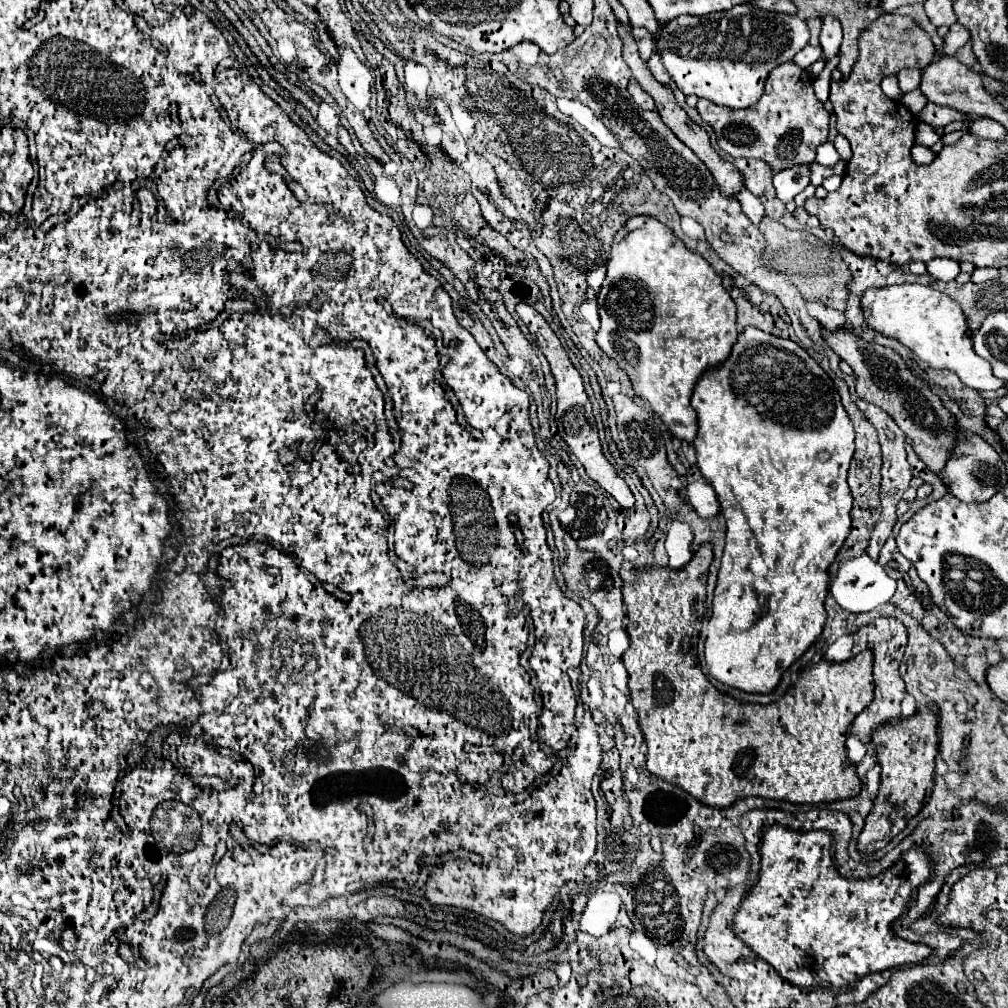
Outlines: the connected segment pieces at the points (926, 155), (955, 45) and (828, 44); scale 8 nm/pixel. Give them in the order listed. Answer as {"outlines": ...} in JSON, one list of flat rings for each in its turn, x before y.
{"outlines":[[[914,144,910,152,912,152,912,160,914,160,916,164,930,164,930,162,936,158,936,154,934,154,930,148,920,146,920,144]],[[952,24,948,36,944,38,944,48,950,48,950,54,954,54,958,48,962,48,966,42,970,40,968,30,964,30,964,26,960,24]],[[834,16,824,18,822,32,820,32,820,48,822,48,822,60,832,60,840,52,840,38,842,38,842,28,840,22]]]}

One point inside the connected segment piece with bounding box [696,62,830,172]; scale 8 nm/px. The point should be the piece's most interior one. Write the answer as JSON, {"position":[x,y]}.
{"position":[784,128]}

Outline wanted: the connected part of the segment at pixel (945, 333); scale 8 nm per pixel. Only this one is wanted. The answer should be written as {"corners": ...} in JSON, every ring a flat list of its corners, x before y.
{"corners":[[900,284,900,286,884,286,884,288,868,288,864,290,862,298,860,298,860,306,864,310,864,320,868,324,870,330,886,336,886,338,894,338,900,344,904,344,918,362,924,362,928,368,932,370,948,370,954,372,964,386,968,388,976,388,976,390,998,390,1002,388,1006,382,996,378,990,370,990,364,984,362,984,358,976,356,972,350,972,332,968,326,968,318,966,314,960,310,960,304,952,298,948,298,946,294,934,290,932,286,922,286,922,284]]}

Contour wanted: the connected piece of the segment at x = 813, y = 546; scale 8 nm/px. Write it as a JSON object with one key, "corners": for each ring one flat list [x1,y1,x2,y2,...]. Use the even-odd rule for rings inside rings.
{"corners":[[746,328,738,342,732,348,732,354,728,362,724,362,720,368,708,370,696,384,696,390,692,394,692,408,698,414,698,436,694,440,696,456,698,456,698,468,702,476,712,484,716,490,718,502,722,506,722,516,726,520,726,546,722,564,718,570,718,584,714,590,714,602,712,602,712,618,708,622,708,636,706,636,706,650,704,650,704,662,706,670,712,678,718,682,738,688,748,694,770,694,780,678,782,672,786,672,810,646,812,642,822,634,824,622,826,622,826,610,824,600,828,596,830,586,830,574,828,568,836,560,836,554,844,540,848,538,848,530,852,526,850,510,852,510,852,492,846,482,850,460,854,454,854,428,848,420,848,414,840,402,840,396,834,390,832,380,826,376,826,372,818,366,814,358,808,356,804,348,790,340,776,338,772,334,766,334,758,328]]}

